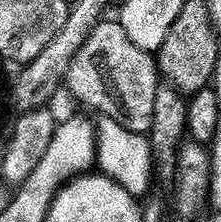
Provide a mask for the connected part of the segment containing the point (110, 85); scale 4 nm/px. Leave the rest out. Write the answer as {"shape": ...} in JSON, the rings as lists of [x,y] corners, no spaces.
{"shape":[[[103,19],[91,29],[70,59],[63,84],[96,115],[114,119],[114,123],[126,127],[126,131],[147,134],[154,119],[154,95],[158,84],[156,59],[149,50],[130,43],[130,35],[126,35],[119,20]]]}

